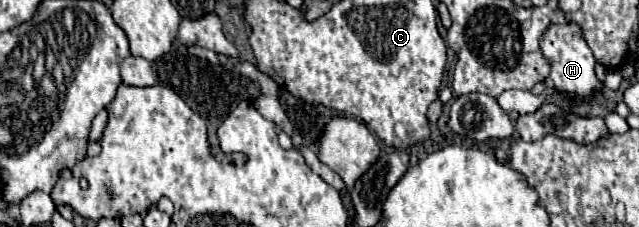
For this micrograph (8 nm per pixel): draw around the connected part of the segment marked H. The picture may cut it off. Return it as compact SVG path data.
M567 22L567 24L555 24L551 26L541 40L541 50L551 62L551 74L547 76L545 84L549 88L555 88L559 92L565 92L571 100L583 100L585 96L591 96L593 92L601 90L601 84L595 76L595 56L587 48L583 34L579 26Z

